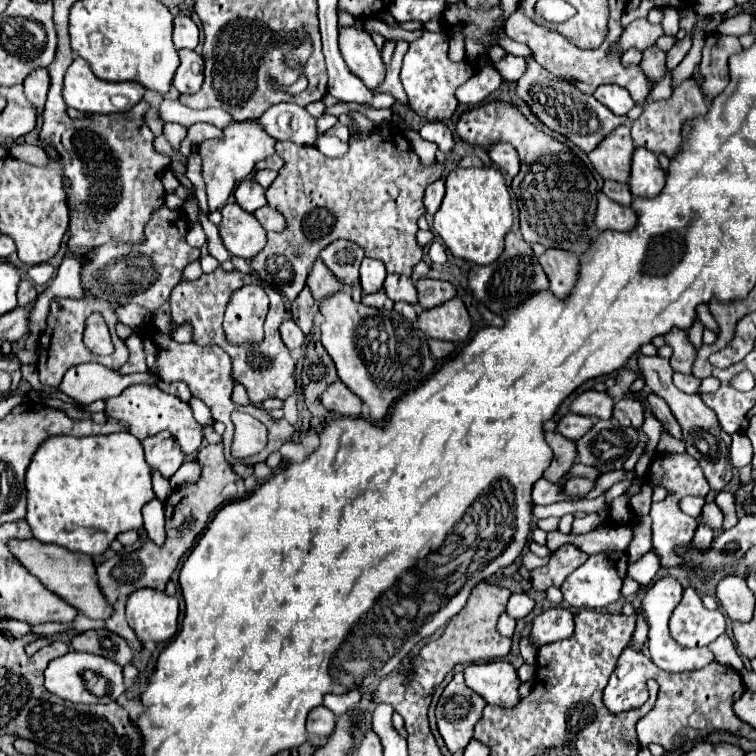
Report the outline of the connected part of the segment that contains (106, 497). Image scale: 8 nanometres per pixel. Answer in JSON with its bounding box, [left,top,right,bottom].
[25,432,155,556]

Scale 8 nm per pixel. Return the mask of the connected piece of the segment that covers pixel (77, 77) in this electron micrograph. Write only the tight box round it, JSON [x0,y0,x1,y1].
[63,56,145,114]

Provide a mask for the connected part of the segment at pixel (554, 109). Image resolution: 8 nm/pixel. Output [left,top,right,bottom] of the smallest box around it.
[517,60,627,152]

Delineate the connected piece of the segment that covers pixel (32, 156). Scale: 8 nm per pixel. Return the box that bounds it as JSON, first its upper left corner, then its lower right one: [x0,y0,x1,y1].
[9,144,49,167]

